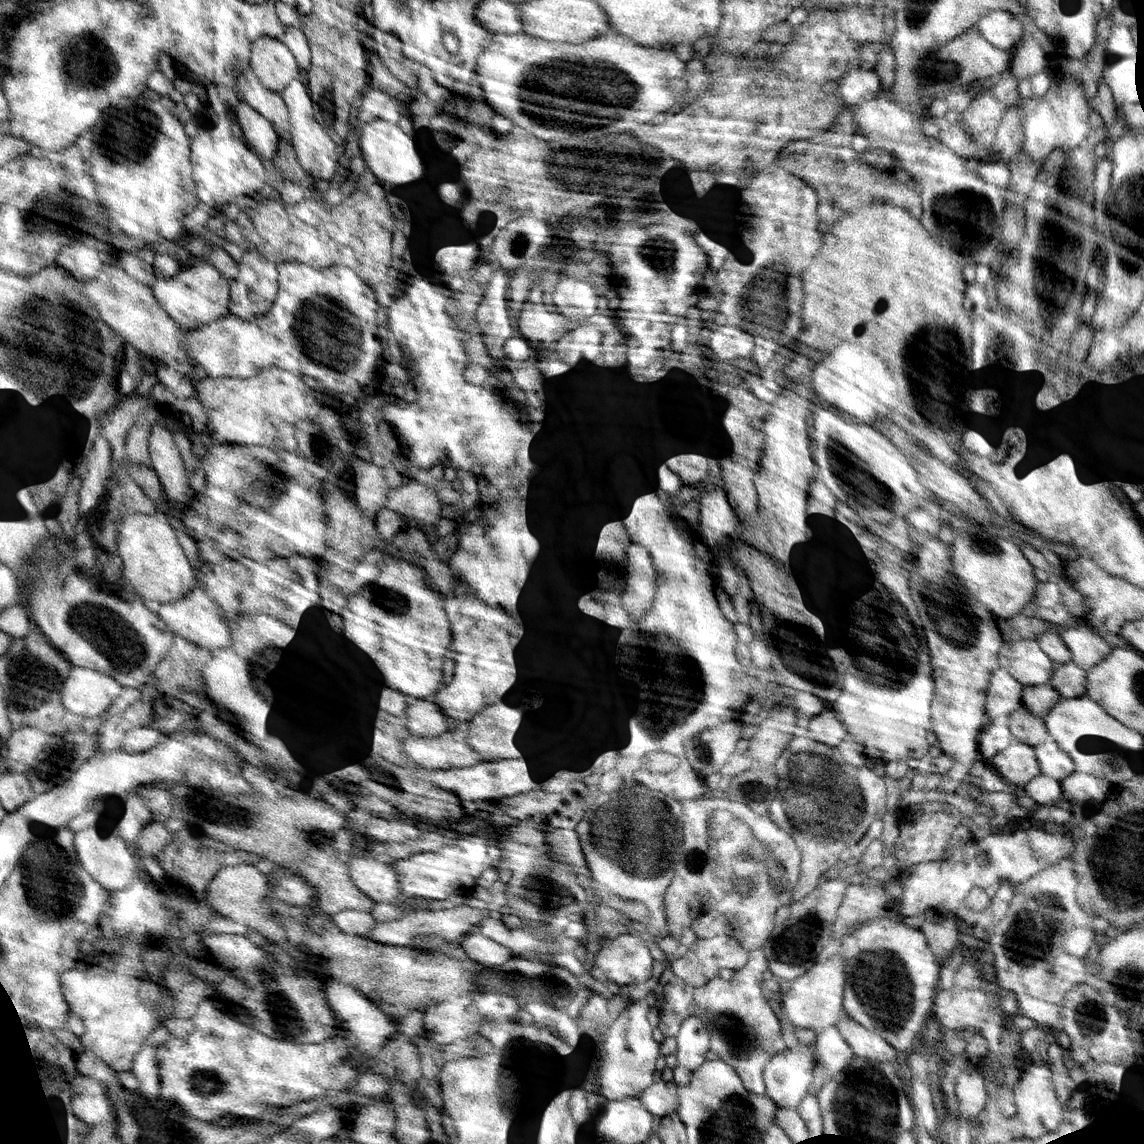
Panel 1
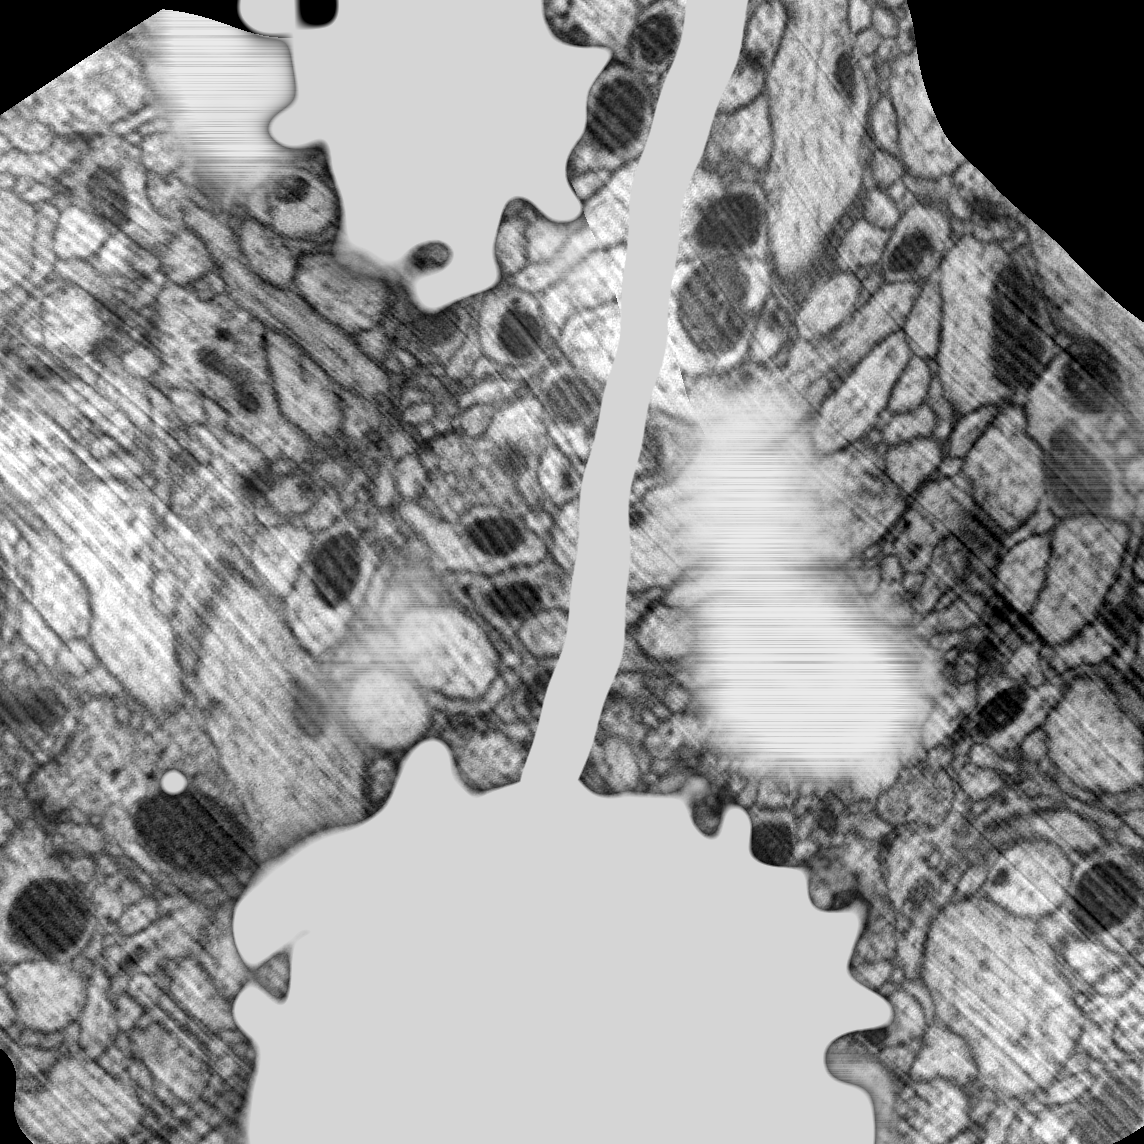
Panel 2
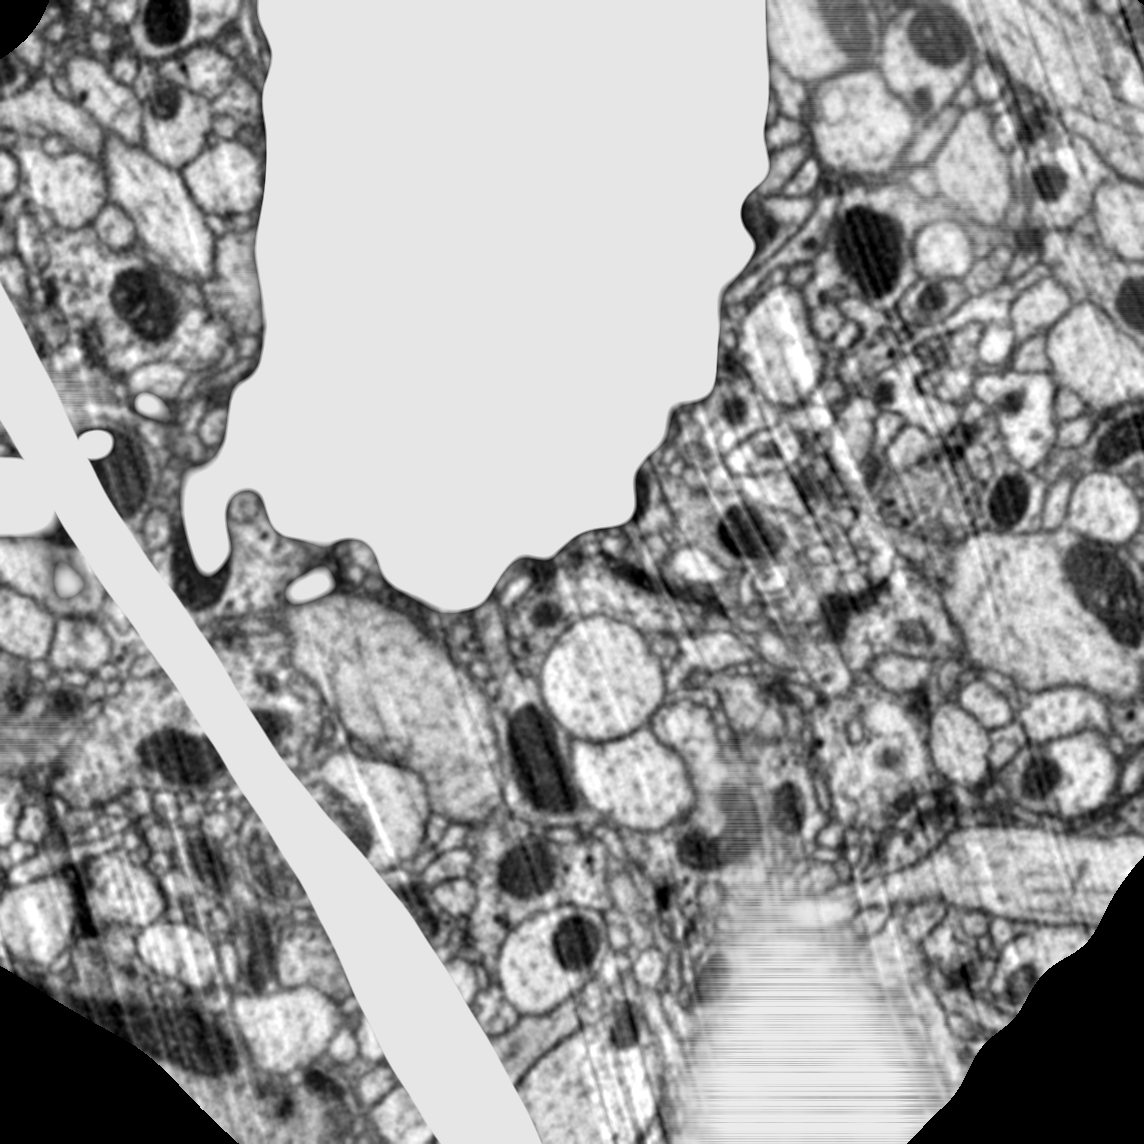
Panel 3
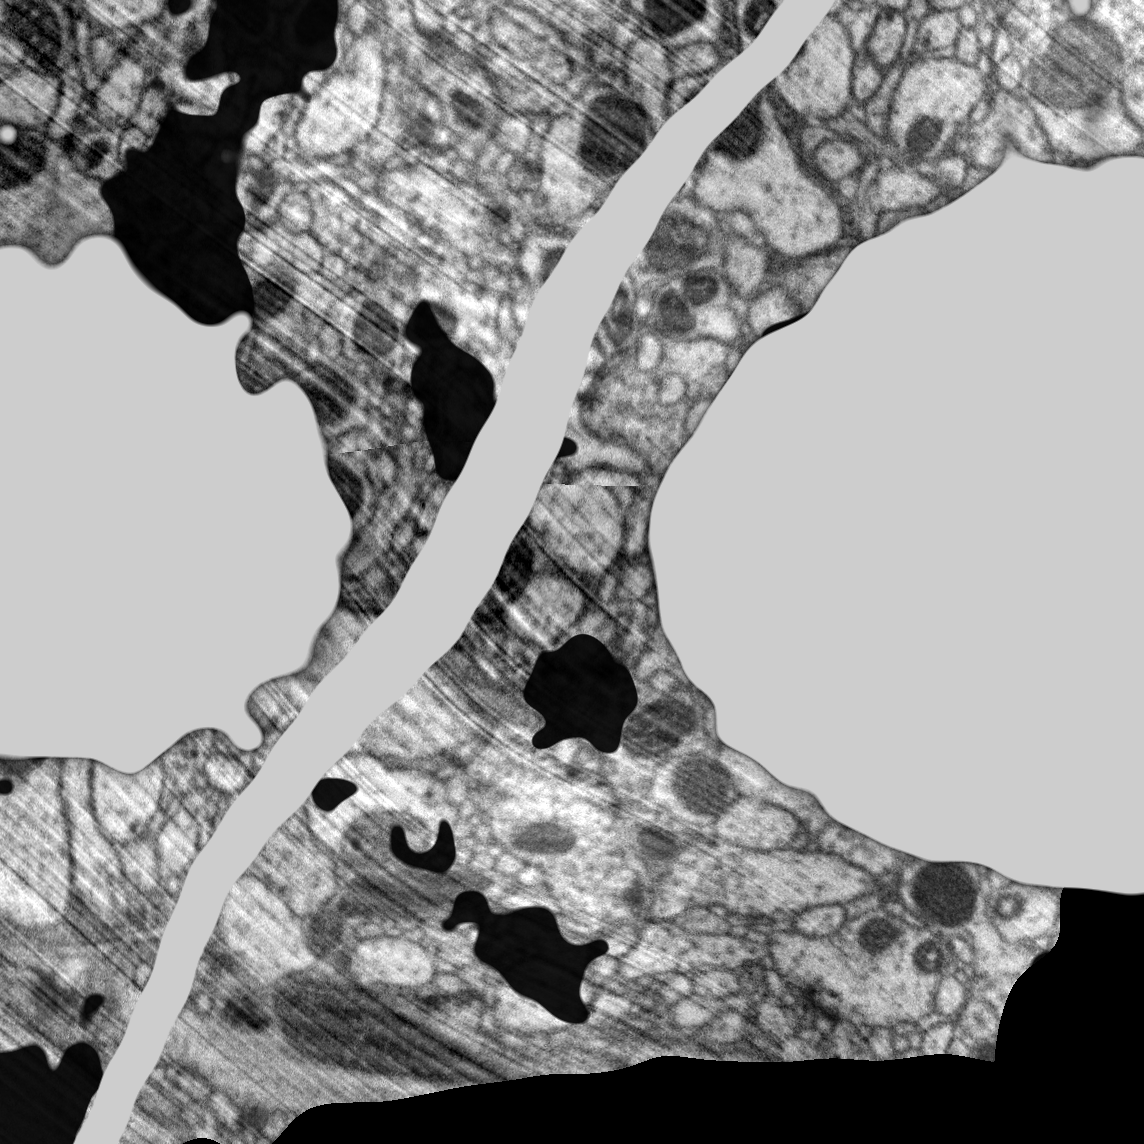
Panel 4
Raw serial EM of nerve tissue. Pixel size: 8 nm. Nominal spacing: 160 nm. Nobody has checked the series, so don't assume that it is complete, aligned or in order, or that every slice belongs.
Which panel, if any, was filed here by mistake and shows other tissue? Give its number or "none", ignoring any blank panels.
1

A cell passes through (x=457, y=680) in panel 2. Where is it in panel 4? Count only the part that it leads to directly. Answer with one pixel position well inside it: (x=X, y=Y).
(x=581, y=523)

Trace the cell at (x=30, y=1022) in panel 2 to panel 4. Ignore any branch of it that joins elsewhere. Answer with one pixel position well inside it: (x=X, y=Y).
(x=393, y=960)

